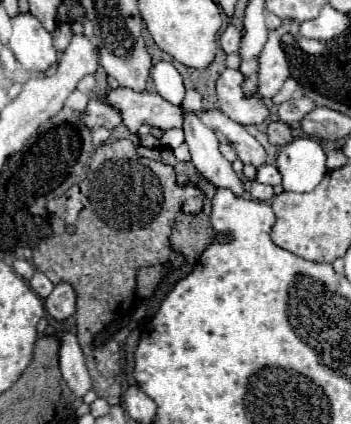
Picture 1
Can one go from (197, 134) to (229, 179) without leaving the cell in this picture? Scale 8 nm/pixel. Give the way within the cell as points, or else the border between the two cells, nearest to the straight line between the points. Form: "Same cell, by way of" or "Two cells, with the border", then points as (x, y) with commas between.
Same cell, by way of (225, 171)

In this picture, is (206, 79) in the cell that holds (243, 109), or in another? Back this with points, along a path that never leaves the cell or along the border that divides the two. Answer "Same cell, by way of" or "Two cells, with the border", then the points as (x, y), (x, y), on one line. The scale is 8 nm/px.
Two cells, with the border (220, 108), (218, 106), (217, 100), (217, 78), (219, 78), (219, 76), (228, 67)

